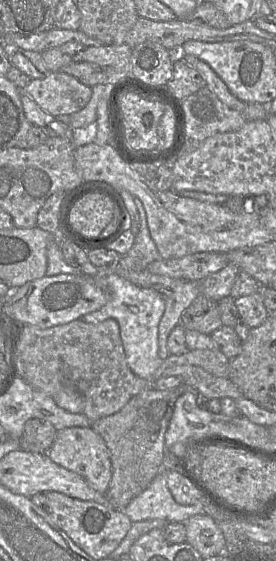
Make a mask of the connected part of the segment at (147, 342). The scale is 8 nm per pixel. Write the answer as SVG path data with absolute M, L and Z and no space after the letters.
M117 274L93 278L96 286L107 294L107 303L99 310L84 315L81 320L98 323L115 319L129 368L140 378L151 378L163 363L158 354L158 336L159 323L165 311L165 299L158 290L139 287Z

